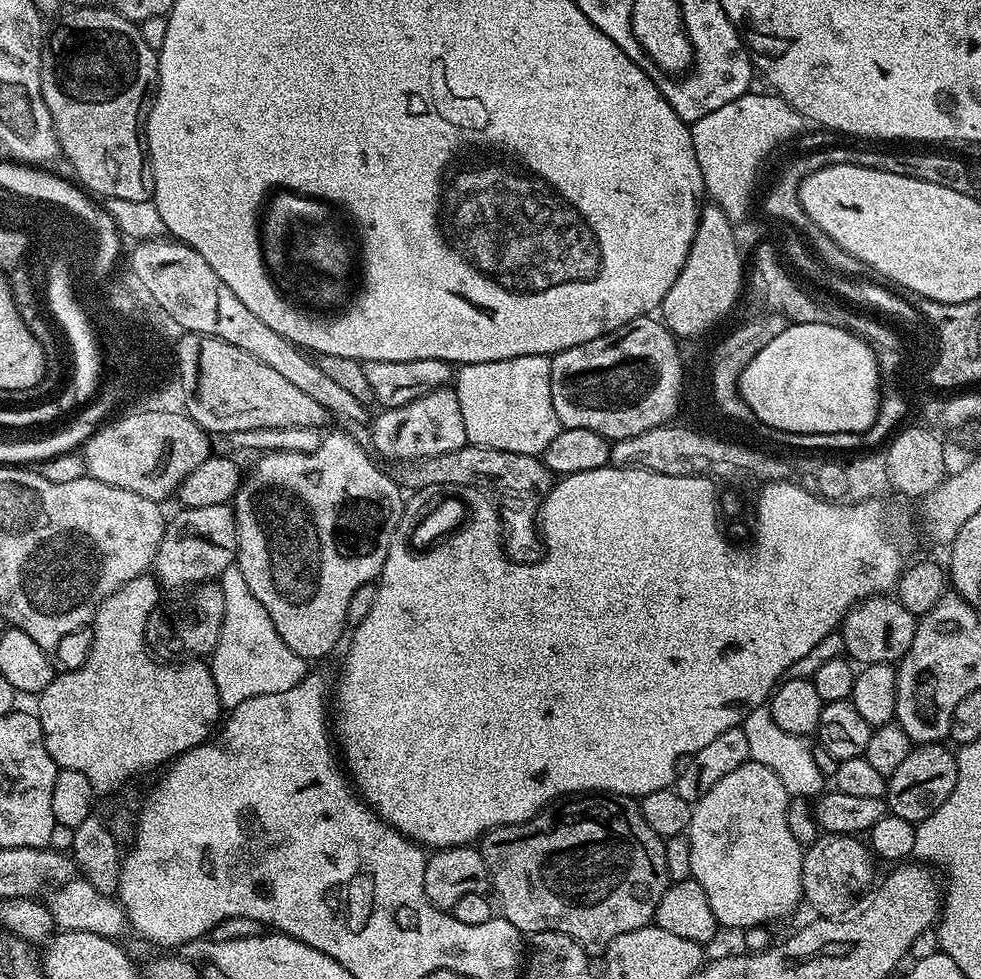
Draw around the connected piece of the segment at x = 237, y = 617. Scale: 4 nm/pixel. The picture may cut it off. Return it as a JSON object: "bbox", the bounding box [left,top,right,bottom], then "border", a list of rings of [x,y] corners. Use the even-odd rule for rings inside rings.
{"bbox":[210,566,306,709],"border":[[[235,566],[228,568],[218,577],[218,583],[224,599],[224,617],[220,633],[214,647],[211,649],[210,667],[214,684],[218,686],[218,698],[221,709],[237,708],[246,698],[258,698],[262,694],[282,694],[282,690],[290,690],[298,686],[298,682],[306,674],[306,662],[274,630],[274,622],[270,622],[270,614],[254,594],[250,594],[250,586],[246,586],[246,578],[242,578],[242,570]]]}

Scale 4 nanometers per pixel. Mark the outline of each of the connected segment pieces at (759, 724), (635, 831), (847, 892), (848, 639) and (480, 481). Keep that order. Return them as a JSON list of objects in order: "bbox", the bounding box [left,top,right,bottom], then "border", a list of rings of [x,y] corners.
[{"bbox":[742,707,826,798],"border":[[[771,707],[755,708],[745,718],[742,727],[746,734],[746,743],[750,745],[751,760],[774,770],[774,775],[778,782],[782,782],[789,797],[816,798],[825,791],[826,776],[820,772],[818,763],[815,762],[813,745],[808,745],[809,741],[803,736],[786,734],[786,730],[782,730],[778,722],[774,722]]]},{"bbox":[478,792,669,950],"border":[[[589,792],[587,794],[576,794],[571,798],[561,799],[553,802],[547,808],[536,813],[533,819],[521,824],[503,824],[501,828],[491,828],[484,833],[478,841],[478,849],[485,860],[488,879],[498,912],[503,919],[508,920],[522,934],[534,932],[561,932],[571,940],[580,943],[585,950],[603,950],[614,938],[618,938],[627,932],[633,932],[639,928],[647,928],[655,921],[656,907],[662,902],[662,894],[668,889],[669,879],[666,870],[666,850],[664,840],[646,826],[646,818],[642,818],[640,805],[631,796],[623,796],[617,792]]]},{"bbox":[802,833,872,919],"border":[[[823,833],[804,851],[802,862],[803,899],[821,919],[841,919],[852,902],[872,881],[872,858],[867,845],[855,836]]]},{"bbox":[842,595,917,666],"border":[[[891,595],[867,596],[865,600],[849,608],[844,616],[842,635],[847,659],[860,666],[895,665],[903,660],[906,650],[910,650],[914,642],[917,619],[917,616],[910,614],[910,610],[906,610],[906,606],[902,606]]]},{"bbox":[398,443,554,564],"border":[[[467,443],[450,454],[414,460],[403,465],[398,480],[405,489],[435,489],[434,486],[453,484],[470,486],[488,497],[500,517],[502,552],[513,564],[538,564],[542,559],[542,536],[538,531],[538,517],[545,496],[554,483],[554,473],[544,465],[540,456],[514,454],[510,450],[494,450]]]}]

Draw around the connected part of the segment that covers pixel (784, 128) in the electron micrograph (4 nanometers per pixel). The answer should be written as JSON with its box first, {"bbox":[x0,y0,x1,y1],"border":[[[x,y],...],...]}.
{"bbox":[691,92,802,222],"border":[[[745,92],[743,96],[734,98],[734,102],[726,102],[726,106],[706,114],[706,118],[691,121],[694,154],[698,154],[698,166],[702,170],[704,190],[707,199],[715,207],[726,214],[733,222],[744,220],[748,216],[748,207],[752,204],[752,183],[756,180],[756,167],[779,146],[783,140],[796,138],[802,132],[802,118],[780,96],[775,94],[754,94]]]}

